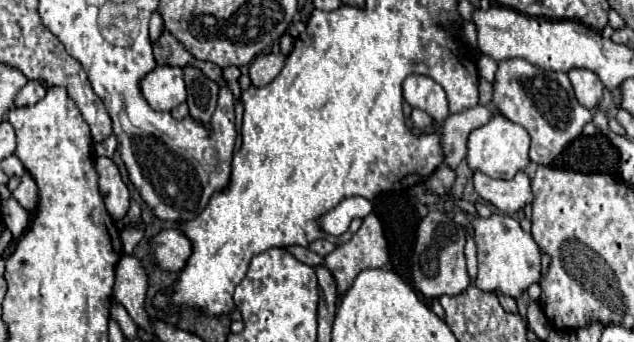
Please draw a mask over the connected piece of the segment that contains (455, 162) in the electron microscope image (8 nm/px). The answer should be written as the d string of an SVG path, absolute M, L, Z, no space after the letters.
M477 104L471 110L451 114L443 122L443 126L439 130L439 138L441 138L445 166L449 166L449 168L459 166L459 162L467 154L467 134L471 130L475 130L475 126L483 126L483 122L489 122L491 116L493 116L493 112L489 108Z

